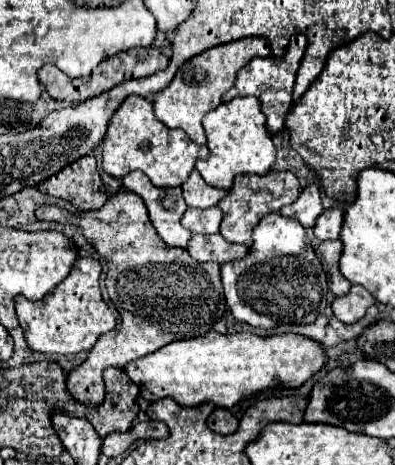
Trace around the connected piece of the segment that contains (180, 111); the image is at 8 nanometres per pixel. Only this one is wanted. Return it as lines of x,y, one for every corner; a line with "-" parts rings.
245,37
239,41
217,45
213,49
207,49
191,57
179,67
173,81
165,89
153,95
155,117
161,123
165,123
169,129
183,129
191,137
191,141
195,141
197,145
205,145
207,139
201,125
203,115
221,103
223,93
227,93
233,87
235,75
239,69
243,69
253,57
269,57
269,55
271,55
271,49
265,39

